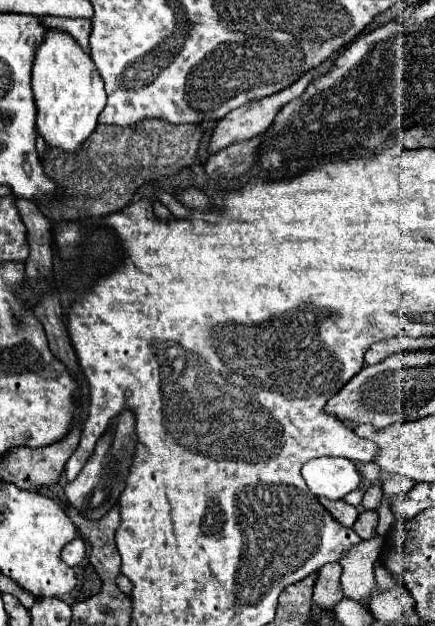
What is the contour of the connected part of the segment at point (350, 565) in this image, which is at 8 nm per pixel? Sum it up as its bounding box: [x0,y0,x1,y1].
[339,537,383,601]

